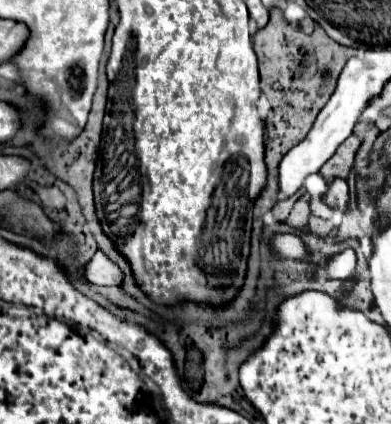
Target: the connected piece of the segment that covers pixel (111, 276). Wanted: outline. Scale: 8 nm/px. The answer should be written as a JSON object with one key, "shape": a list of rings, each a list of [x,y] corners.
{"shape":[[[97,251],[93,255],[93,259],[87,263],[87,271],[85,271],[87,279],[93,285],[105,285],[105,287],[113,287],[115,291],[119,291],[123,277],[121,277],[121,267],[107,257],[103,251]]]}

